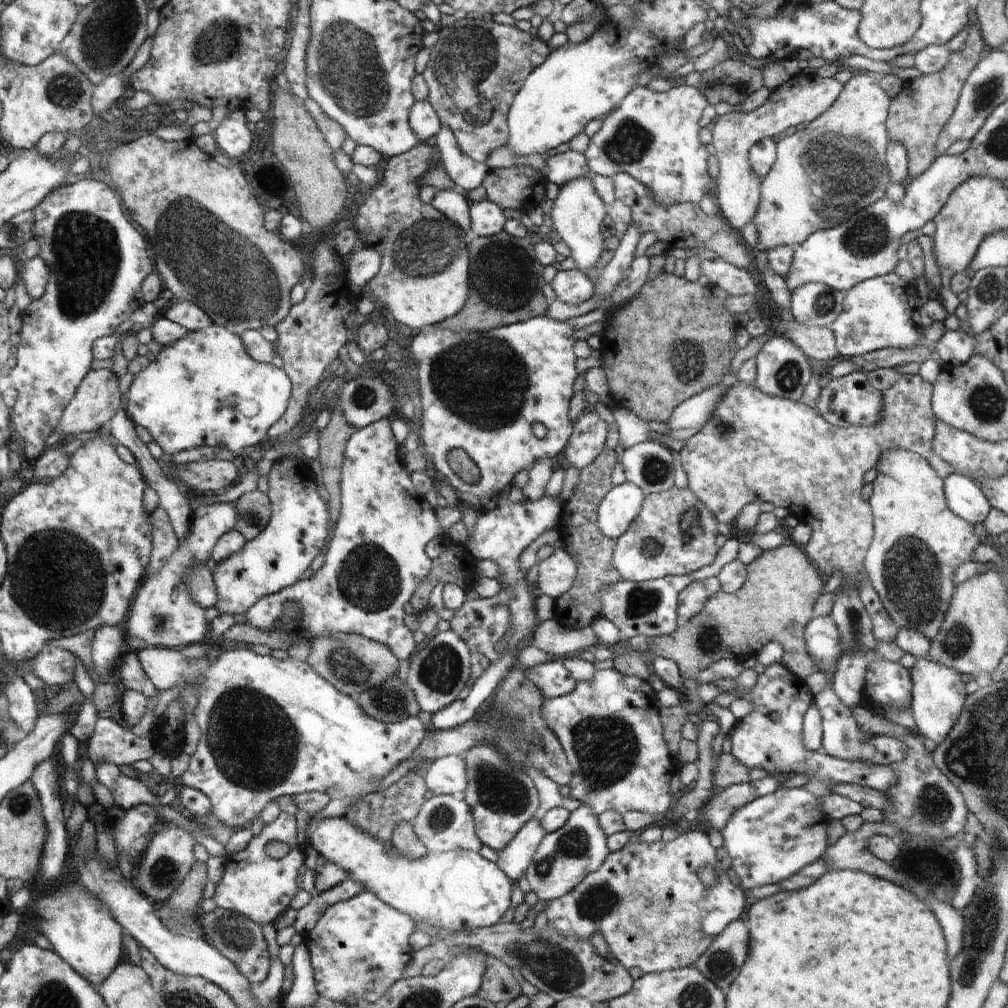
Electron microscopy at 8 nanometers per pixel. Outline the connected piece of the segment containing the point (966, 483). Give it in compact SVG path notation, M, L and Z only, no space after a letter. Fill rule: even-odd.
M952 471L944 478L944 492L948 500L948 508L972 524L984 522L992 506L980 486L968 476Z

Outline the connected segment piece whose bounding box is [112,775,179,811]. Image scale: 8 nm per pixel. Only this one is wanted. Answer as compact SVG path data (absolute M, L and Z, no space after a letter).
M120 775L116 780L112 794L114 794L116 805L122 806L125 811L144 803L154 805L156 802L163 802L175 805L179 802L179 796L172 789L167 789L162 794L155 795L142 782L125 775Z

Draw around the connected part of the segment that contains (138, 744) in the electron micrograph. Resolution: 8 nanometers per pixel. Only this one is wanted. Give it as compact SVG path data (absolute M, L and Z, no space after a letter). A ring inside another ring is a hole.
M110 717L97 720L88 746L90 760L96 767L100 762L124 766L138 760L150 760L157 751L153 733L149 737L140 738L132 729L124 728Z

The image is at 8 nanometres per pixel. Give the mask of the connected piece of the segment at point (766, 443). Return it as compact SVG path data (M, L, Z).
M903 374L892 388L882 391L884 418L878 424L837 427L802 402L770 396L755 385L748 386L737 381L722 394L722 400L702 430L685 440L678 452L688 488L722 524L733 525L746 504L768 502L786 508L789 515L812 528L810 540L802 548L807 550L808 558L812 558L816 568L828 577L834 572L844 574L842 584L835 593L840 589L854 588L859 595L862 590L862 565L874 534L870 506L862 498L864 474L877 465L880 454L886 450L904 448L920 456L930 452L937 420L932 412L932 389L933 384L926 382L919 374Z

